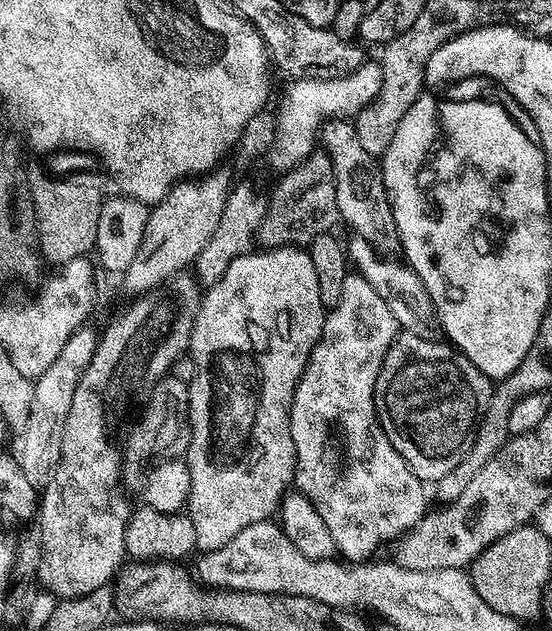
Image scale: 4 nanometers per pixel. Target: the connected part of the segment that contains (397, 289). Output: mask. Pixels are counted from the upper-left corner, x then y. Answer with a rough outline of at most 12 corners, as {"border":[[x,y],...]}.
{"border":[[353,236],[346,252],[397,326],[441,340],[426,283]]}

